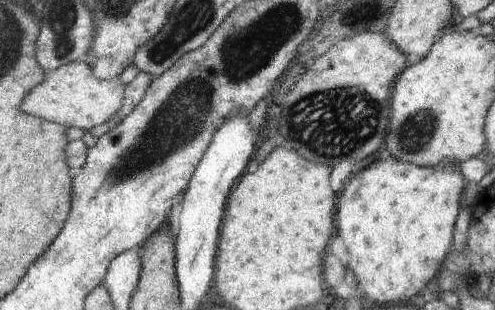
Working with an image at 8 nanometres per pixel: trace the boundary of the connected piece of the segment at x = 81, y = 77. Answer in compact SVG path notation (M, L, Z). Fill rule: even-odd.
M74 61L57 70L45 71L43 82L35 86L21 102L21 110L42 120L68 128L89 130L107 123L121 109L126 86L119 77L107 81L95 79L91 68L83 61Z

